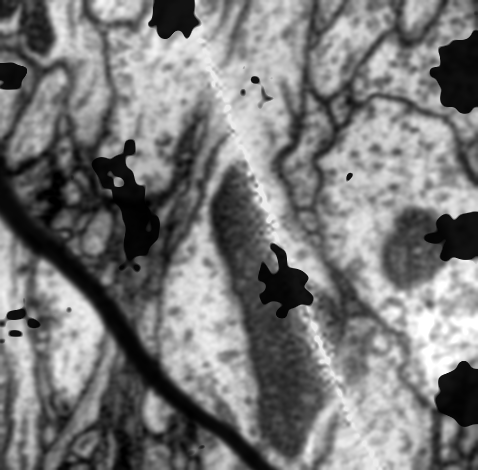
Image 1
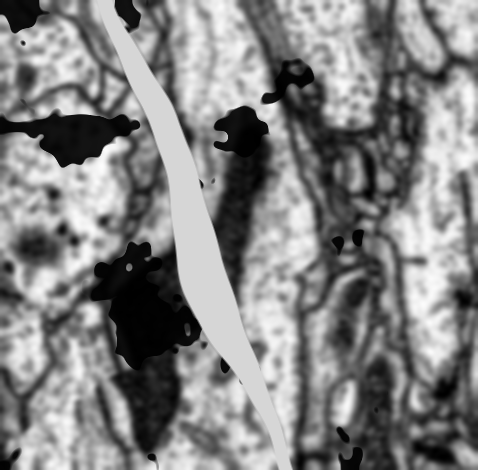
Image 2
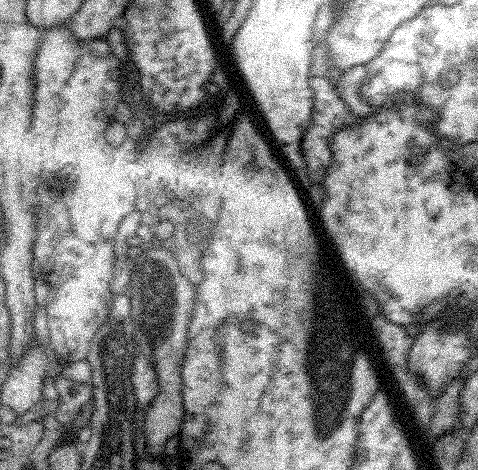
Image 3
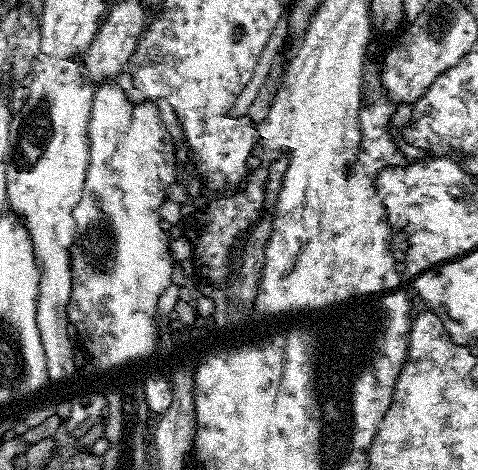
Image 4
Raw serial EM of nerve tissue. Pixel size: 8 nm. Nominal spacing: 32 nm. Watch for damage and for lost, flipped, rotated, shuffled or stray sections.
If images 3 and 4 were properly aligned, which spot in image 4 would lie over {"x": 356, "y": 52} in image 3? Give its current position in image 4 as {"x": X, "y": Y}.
{"x": 401, "y": 92}

